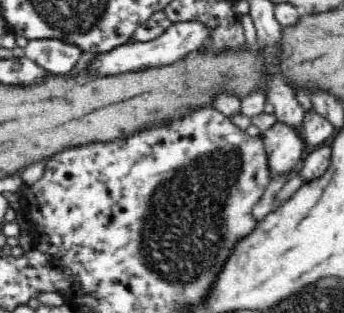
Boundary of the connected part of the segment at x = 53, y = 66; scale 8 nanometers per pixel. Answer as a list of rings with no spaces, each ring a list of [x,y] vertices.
[[[56,38],[30,39],[23,48],[24,55],[52,73],[68,73],[82,55],[81,47]]]

